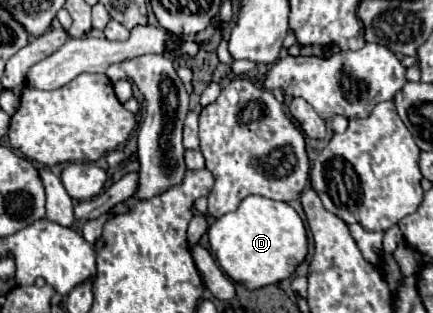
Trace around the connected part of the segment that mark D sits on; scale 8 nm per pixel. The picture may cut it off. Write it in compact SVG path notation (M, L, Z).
M258 195L246 197L236 211L216 219L208 229L208 237L210 251L214 253L220 269L234 283L240 283L246 289L258 289L288 279L296 265L304 261L308 251L306 229L300 215L288 203Z

